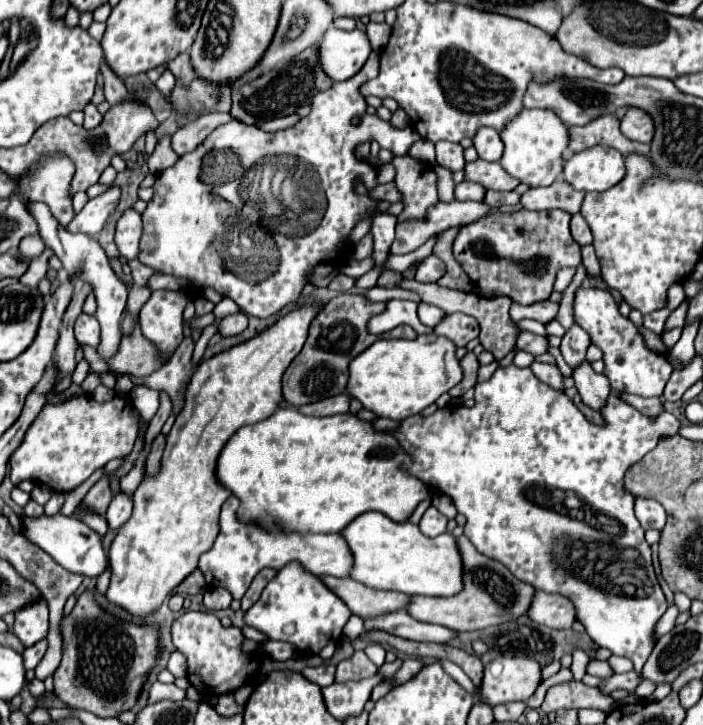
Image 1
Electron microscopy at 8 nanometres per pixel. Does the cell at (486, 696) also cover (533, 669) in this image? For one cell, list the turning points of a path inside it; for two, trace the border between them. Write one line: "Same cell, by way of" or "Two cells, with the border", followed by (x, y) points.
Same cell, by way of (499, 690)

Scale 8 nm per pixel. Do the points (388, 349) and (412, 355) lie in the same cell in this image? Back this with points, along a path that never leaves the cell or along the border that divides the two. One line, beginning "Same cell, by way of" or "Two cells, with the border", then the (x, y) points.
Same cell, by way of (401, 348)

